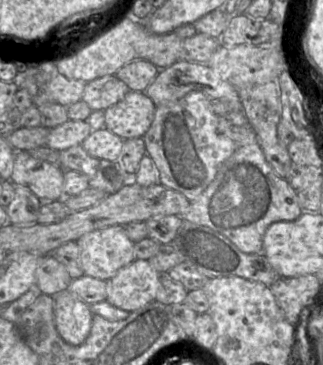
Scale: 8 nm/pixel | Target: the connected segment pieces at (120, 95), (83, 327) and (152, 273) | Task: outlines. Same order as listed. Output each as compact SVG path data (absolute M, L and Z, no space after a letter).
M107 75L86 83L82 101L92 111L105 111L121 101L129 91L129 87L116 75Z
M68 290L53 297L55 327L59 335L68 344L81 345L91 331L93 313L90 305Z
M135 259L107 281L107 299L122 310L133 312L156 299L161 274L147 260Z

